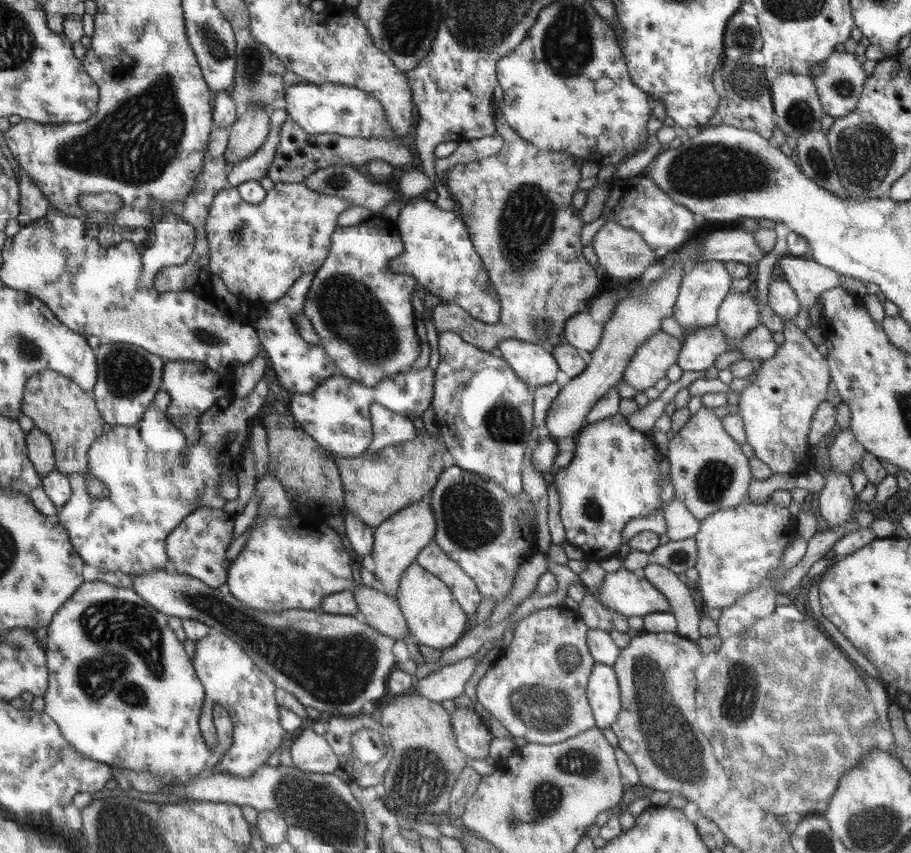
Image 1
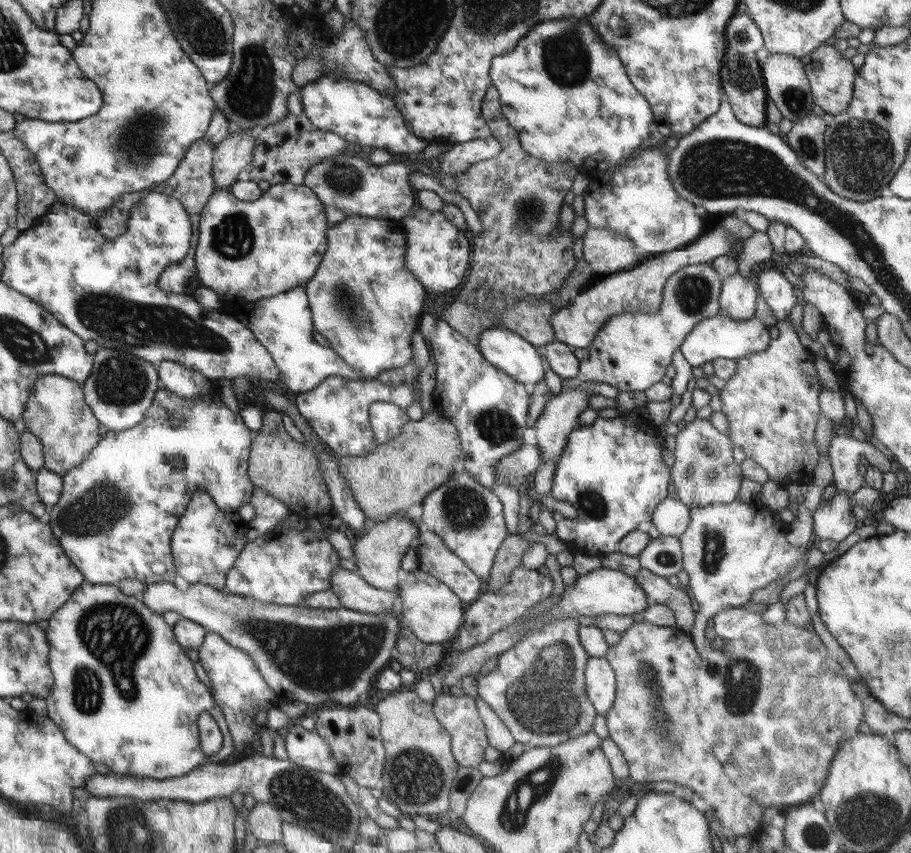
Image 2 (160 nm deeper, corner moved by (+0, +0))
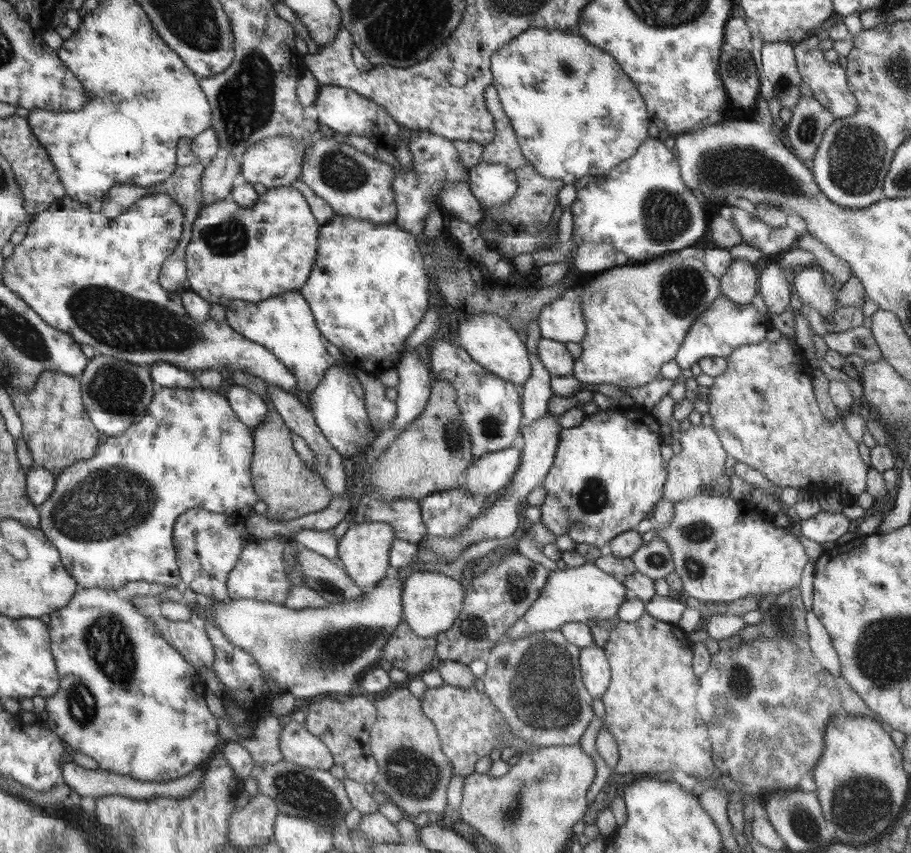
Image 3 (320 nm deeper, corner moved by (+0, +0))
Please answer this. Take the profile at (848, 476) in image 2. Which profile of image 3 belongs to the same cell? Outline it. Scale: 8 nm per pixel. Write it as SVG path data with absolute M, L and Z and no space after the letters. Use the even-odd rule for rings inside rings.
M784 337L778 342L770 342L766 338L758 344L736 347L727 356L726 370L714 377L708 394L707 414L712 416L712 427L727 456L759 470L782 489L791 486L819 494L832 490L857 497L866 491L870 466L860 457L859 444L846 432L842 417L838 421L826 422L813 391L811 374L814 363L806 358L796 343Z

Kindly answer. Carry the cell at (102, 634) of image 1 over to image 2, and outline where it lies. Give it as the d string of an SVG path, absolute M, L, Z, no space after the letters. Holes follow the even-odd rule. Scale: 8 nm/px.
M85 580L75 590L74 596L66 602L63 608L56 610L54 616L46 622L48 643L50 644L50 665L55 678L54 688L51 690L51 694L45 698L47 704L46 715L56 723L56 726L60 727L60 730L67 737L68 742L71 742L72 745L83 752L92 762L106 764L116 774L164 780L184 776L190 773L192 769L198 769L199 766L207 762L223 764L222 760L226 760L228 756L234 754L235 742L232 742L230 732L228 732L228 726L224 722L224 716L218 710L219 703L214 702L214 698L208 692L208 688L198 680L198 676L194 672L192 660L186 656L186 652L184 652L185 648L182 648L176 641L174 628L166 624L163 616L153 611L147 603L142 601L142 598L124 594L117 584L90 584ZM203 712L207 712L214 718L220 724L222 732L224 732L222 748L219 748L216 754L212 754L212 756L206 756L200 747L197 720Z

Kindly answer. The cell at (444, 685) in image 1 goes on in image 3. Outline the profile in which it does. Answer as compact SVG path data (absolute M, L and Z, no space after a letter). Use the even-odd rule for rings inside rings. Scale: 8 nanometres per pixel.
M586 562L577 567L567 566L565 570L553 570L534 604L527 610L524 617L512 626L511 630L508 630L508 634L500 642L524 638L532 634L548 632L548 630L560 630L570 623L614 619L617 617L620 605L629 596L630 593L620 579L615 575L609 575L607 571L600 570L594 562Z

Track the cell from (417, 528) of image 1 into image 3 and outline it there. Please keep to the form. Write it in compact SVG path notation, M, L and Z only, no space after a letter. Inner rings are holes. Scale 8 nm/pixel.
M384 522L352 523L346 533L337 542L338 563L347 571L347 575L356 586L366 591L372 590L388 576L388 559L390 558L392 541L396 540L392 526Z

